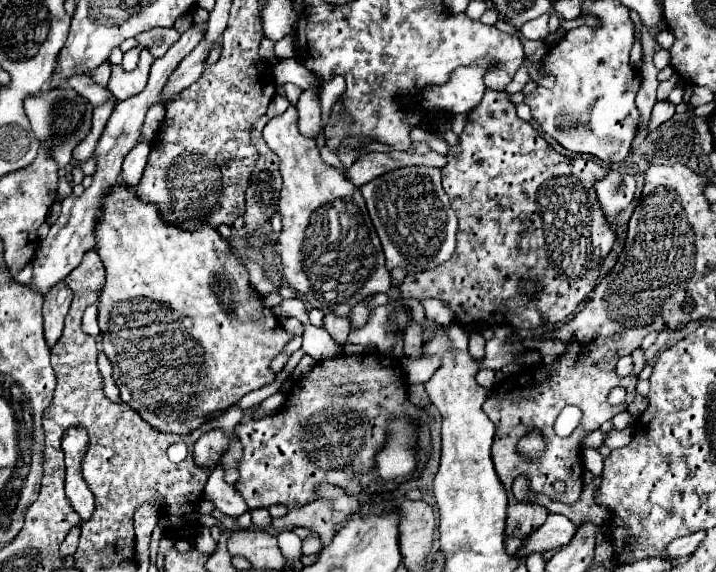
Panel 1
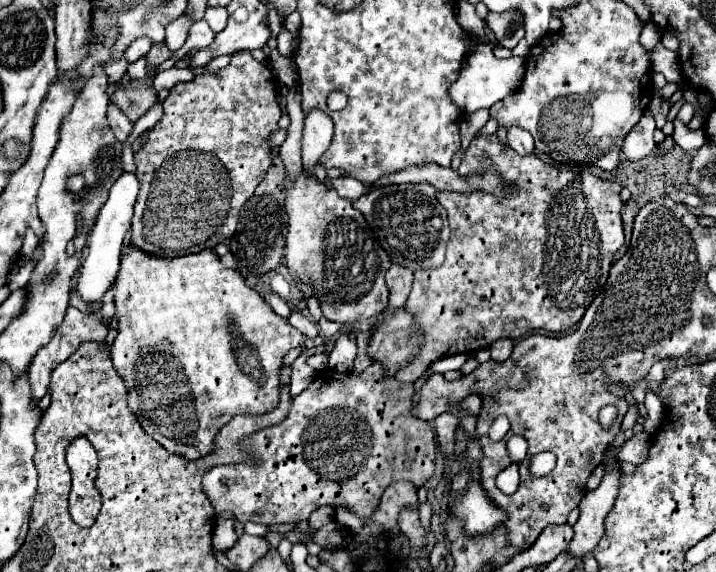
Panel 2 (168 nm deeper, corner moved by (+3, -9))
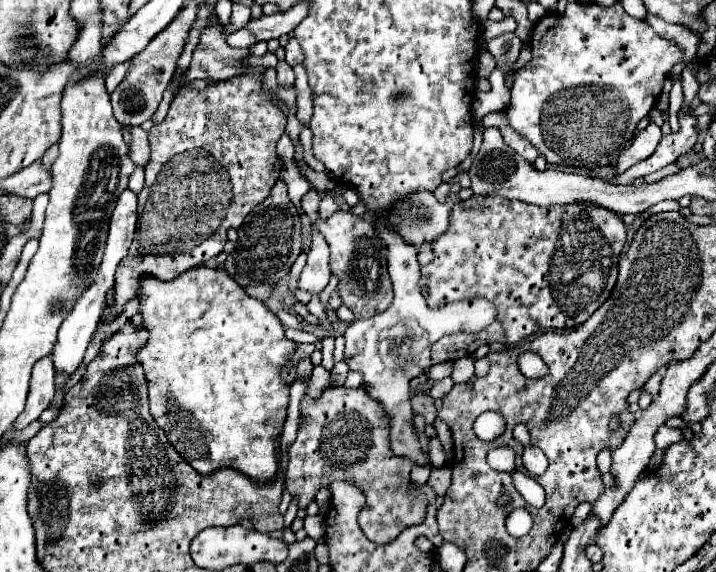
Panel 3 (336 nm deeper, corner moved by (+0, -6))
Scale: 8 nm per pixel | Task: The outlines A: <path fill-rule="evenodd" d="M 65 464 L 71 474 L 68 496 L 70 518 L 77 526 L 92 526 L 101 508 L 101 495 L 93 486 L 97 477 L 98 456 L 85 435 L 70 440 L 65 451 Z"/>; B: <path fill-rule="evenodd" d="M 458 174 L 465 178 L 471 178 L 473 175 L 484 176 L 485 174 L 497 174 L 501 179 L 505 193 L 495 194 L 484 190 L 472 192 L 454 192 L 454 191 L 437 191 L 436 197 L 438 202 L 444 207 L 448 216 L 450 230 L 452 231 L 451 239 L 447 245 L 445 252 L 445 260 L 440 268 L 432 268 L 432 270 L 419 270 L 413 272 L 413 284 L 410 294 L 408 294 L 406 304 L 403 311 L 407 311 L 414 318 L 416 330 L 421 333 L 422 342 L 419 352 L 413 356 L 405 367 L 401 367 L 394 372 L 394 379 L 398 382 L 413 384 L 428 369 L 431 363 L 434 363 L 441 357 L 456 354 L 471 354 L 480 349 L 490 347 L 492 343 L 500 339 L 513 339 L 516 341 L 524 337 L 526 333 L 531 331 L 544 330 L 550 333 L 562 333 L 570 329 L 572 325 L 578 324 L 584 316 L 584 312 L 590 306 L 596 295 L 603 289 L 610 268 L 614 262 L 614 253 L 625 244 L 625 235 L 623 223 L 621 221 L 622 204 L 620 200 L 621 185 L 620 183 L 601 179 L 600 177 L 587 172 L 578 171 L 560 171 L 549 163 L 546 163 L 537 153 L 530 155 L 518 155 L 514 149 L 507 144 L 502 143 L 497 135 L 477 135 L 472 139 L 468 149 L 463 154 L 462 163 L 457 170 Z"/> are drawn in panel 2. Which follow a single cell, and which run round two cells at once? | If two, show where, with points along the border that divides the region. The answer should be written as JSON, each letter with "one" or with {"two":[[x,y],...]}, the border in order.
{"A":"one","B":"one"}

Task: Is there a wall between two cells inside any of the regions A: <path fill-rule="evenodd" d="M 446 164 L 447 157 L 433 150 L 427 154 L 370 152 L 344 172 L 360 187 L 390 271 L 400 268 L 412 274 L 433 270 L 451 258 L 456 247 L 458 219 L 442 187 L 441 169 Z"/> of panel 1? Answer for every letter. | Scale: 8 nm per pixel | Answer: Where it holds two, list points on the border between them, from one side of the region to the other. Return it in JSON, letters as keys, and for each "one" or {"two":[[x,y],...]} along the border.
{"A":{"two":[[440,169],[425,165],[410,165],[390,169],[367,181],[360,187]]}}

